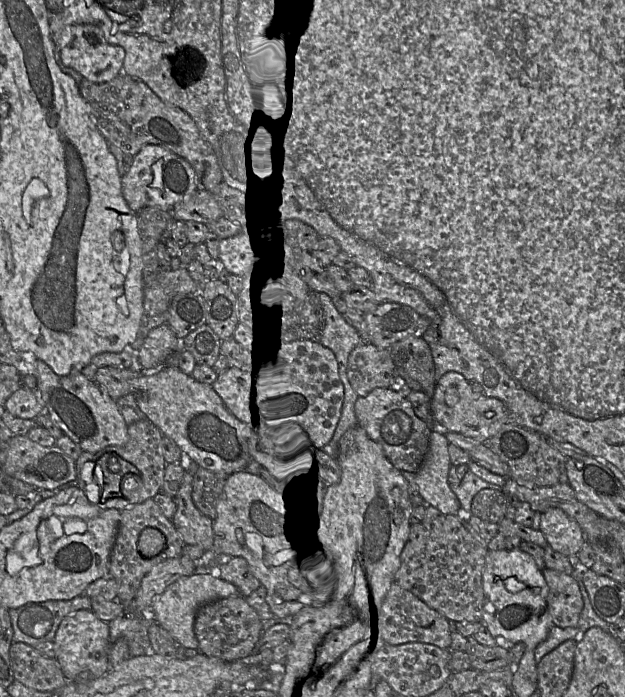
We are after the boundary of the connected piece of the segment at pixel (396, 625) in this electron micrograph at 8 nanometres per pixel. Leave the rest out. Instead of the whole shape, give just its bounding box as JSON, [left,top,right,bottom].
[378,581,452,649]

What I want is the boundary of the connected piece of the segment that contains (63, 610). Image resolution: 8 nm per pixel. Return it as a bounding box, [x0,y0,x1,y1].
[9,595,91,646]

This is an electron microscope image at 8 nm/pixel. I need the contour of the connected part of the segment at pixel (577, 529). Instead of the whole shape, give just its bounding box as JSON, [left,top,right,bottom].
[540,508,585,557]

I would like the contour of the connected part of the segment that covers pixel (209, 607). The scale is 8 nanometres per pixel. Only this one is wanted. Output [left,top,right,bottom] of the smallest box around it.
[194,594,263,661]

